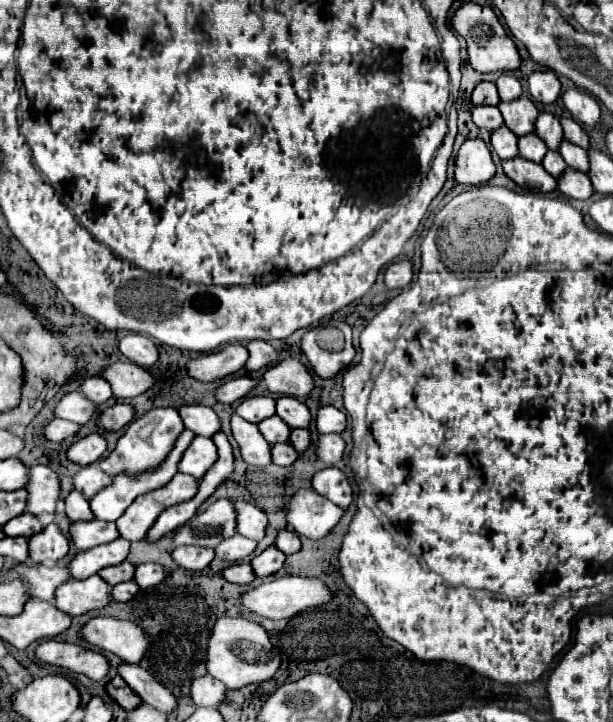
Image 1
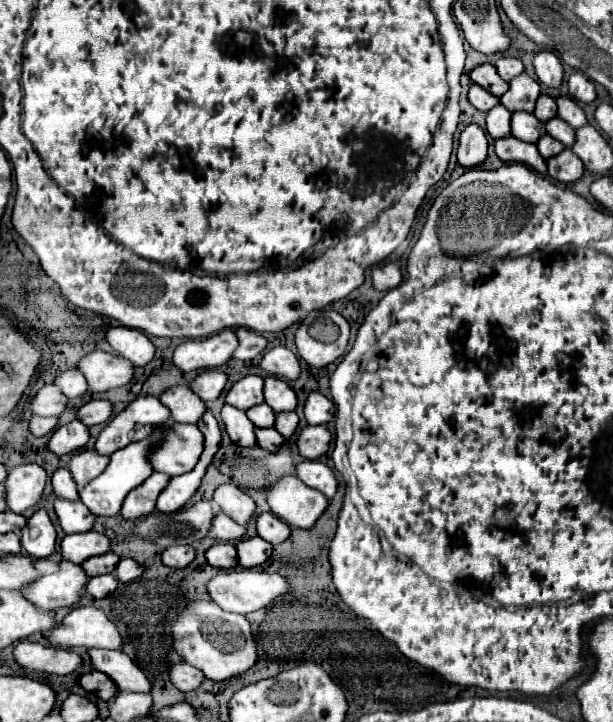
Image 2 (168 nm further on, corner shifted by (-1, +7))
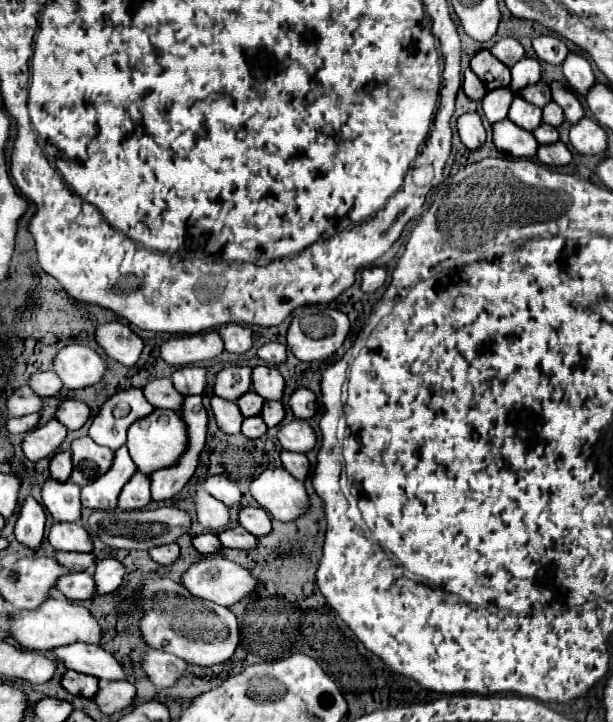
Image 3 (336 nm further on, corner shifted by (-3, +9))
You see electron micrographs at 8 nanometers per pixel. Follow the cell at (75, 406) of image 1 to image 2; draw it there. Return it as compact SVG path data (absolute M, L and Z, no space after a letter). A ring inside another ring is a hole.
M55 384L43 386L33 396L31 410L37 416L61 416L67 410L67 396Z

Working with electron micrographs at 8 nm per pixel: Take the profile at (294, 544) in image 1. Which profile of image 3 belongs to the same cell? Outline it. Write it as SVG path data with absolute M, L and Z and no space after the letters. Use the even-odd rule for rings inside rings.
M241 508L237 514L237 522L253 536L265 536L271 532L271 520L261 508Z

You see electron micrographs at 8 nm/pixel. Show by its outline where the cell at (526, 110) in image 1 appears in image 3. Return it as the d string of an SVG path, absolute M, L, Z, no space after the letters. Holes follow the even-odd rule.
M521 58L513 68L511 68L511 90L515 92L517 88L523 88L525 84L535 84L541 80L541 66L533 58Z

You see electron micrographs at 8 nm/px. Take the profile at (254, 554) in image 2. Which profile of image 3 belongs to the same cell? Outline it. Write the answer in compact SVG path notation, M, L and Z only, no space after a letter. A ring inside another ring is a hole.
M231 526L225 532L217 532L217 538L223 548L237 548L237 550L249 550L255 546L253 534L245 532L241 526Z

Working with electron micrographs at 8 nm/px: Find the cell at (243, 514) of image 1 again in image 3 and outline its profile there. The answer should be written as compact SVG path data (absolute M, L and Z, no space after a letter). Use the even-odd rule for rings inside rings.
M215 474L215 476L209 476L205 482L203 482L203 488L213 496L217 498L219 502L227 504L227 506L237 506L241 502L241 492L239 488L227 480L223 474Z

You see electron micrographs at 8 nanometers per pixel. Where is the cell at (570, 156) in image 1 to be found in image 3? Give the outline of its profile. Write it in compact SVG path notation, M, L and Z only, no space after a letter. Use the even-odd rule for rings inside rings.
M553 100L543 106L543 122L551 126L559 126L563 122L563 110Z

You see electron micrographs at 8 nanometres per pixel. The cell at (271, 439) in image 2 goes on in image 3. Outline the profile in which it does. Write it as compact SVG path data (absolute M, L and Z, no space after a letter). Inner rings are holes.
M249 416L243 420L241 424L241 434L247 436L247 438L259 438L267 432L267 426L265 422L261 420L261 416Z

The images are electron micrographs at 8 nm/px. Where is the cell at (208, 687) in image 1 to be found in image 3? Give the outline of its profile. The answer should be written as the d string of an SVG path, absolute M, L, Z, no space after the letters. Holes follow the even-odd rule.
M147 650L141 656L139 664L141 664L143 674L151 680L155 688L173 686L187 666L187 662L181 662L181 658L169 656L161 650Z

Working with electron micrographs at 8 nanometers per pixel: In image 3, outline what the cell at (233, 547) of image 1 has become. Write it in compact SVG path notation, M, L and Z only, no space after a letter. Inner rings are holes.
M197 490L193 500L195 500L195 514L197 514L197 520L201 522L201 526L205 526L213 534L227 528L229 510L225 504L221 504L213 496L209 496L205 490Z

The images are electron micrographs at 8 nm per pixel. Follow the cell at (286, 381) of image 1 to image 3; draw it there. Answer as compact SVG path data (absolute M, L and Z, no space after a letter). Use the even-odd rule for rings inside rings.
M267 342L257 350L257 356L263 358L265 362L269 362L269 364L279 364L279 362L285 362L287 348L279 342Z

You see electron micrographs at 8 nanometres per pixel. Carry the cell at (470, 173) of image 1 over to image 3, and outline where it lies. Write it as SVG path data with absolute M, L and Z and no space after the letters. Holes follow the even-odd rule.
M467 112L457 118L457 130L461 136L461 142L469 150L477 150L485 142L485 128L481 122L481 116L477 112Z

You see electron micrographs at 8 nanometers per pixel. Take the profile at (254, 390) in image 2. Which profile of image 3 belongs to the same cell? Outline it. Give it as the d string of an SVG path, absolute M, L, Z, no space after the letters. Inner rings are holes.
M227 366L227 368L223 368L221 372L215 374L213 394L235 402L237 396L241 396L241 392L247 392L251 388L249 372L251 372L251 368L245 368L245 366Z

